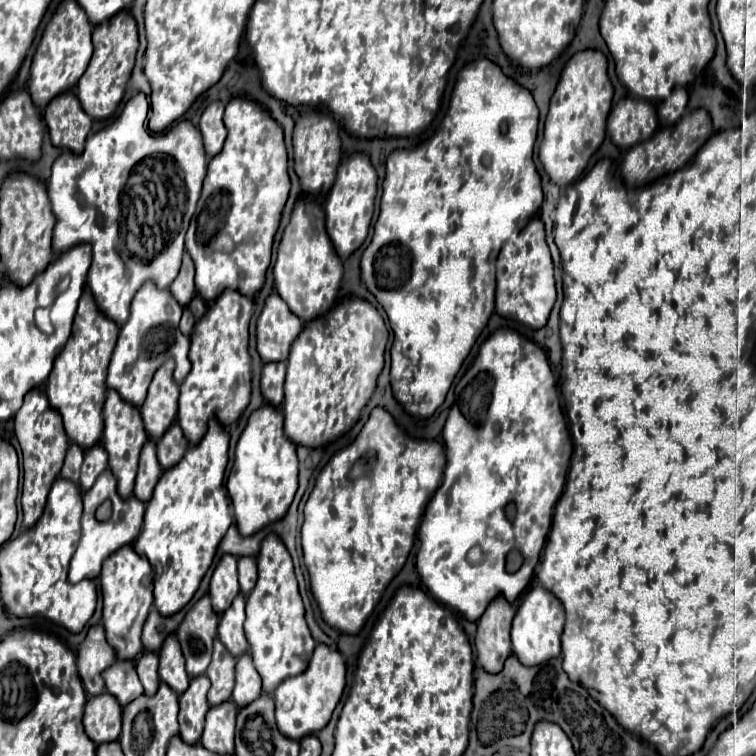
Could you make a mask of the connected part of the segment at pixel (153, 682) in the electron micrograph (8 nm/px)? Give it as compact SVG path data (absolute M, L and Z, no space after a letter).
M142 652L140 658L136 660L136 670L138 670L138 676L144 684L144 694L154 696L158 686L160 686L158 656L152 656L152 652Z

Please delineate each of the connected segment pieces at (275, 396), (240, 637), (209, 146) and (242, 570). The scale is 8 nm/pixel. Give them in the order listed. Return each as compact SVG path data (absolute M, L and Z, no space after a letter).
M272 362L272 364L264 364L262 370L262 396L266 400L266 404L278 408L282 404L282 384L284 384L284 376L286 376L286 362Z
M238 594L232 606L220 616L220 626L218 626L218 638L226 646L226 650L238 658L246 654L248 650L248 640L244 636L244 596Z
M218 100L212 102L200 118L200 132L204 138L208 158L214 158L222 150L222 144L226 140L226 126L222 122L222 116L224 116L224 104Z
M252 558L238 560L238 580L240 580L240 592L248 596L256 584L256 560Z

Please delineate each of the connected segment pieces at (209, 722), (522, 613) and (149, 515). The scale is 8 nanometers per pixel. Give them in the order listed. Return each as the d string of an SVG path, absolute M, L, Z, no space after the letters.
M234 702L214 706L206 714L206 728L200 744L214 754L234 754L234 726L238 708Z
M532 586L518 606L518 612L512 622L512 650L514 656L524 666L538 666L550 658L560 656L560 636L564 628L564 608L556 596L552 596L542 586Z
M212 418L208 422L208 432L200 440L200 444L190 446L184 458L170 470L162 472L162 478L158 480L154 488L154 496L146 504L146 516L140 536L134 542L134 550L148 558L154 570L154 606L162 616L172 616L178 610L182 610L194 596L194 592L200 586L200 580L208 572L214 554L218 550L220 540L224 538L224 532L232 526L232 512L230 502L224 490L224 474L228 464L228 434L226 430Z

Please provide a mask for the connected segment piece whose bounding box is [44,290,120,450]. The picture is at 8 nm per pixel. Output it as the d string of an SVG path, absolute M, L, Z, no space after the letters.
M84 290L76 318L74 328L68 344L60 352L60 356L54 362L54 368L46 380L46 396L50 406L62 416L64 430L68 438L78 444L80 448L88 450L100 442L102 436L102 406L106 400L106 370L110 364L112 350L116 346L120 328L108 320L98 308L90 294L90 290Z

